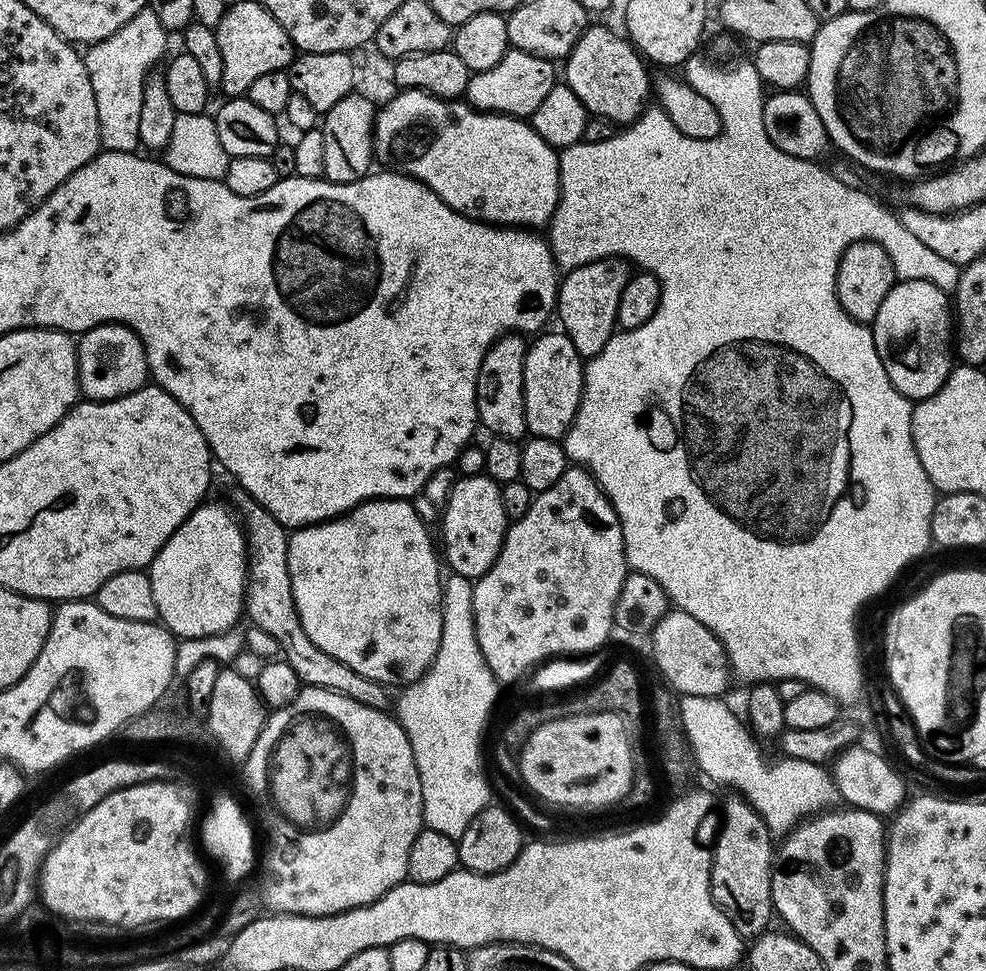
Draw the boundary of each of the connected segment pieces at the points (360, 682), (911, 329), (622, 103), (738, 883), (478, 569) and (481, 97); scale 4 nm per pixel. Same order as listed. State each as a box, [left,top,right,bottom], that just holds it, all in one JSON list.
[[232,488,394,712],[870,280,954,402],[563,27,648,122],[711,794,774,938],[442,474,510,582],[463,50,558,118]]

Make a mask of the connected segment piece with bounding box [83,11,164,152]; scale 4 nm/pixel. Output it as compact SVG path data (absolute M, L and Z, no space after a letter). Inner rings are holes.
M140 12L109 40L99 40L83 53L90 86L94 86L94 102L98 106L100 143L109 152L136 152L140 144L144 84L155 69L152 67L164 56L164 40L160 36L148 36L148 20L149 13Z

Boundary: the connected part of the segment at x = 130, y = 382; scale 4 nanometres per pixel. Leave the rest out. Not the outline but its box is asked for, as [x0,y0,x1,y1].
[76,324,150,400]

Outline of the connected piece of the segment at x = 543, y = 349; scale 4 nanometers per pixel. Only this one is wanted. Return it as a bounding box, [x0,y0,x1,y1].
[524,330,584,440]

